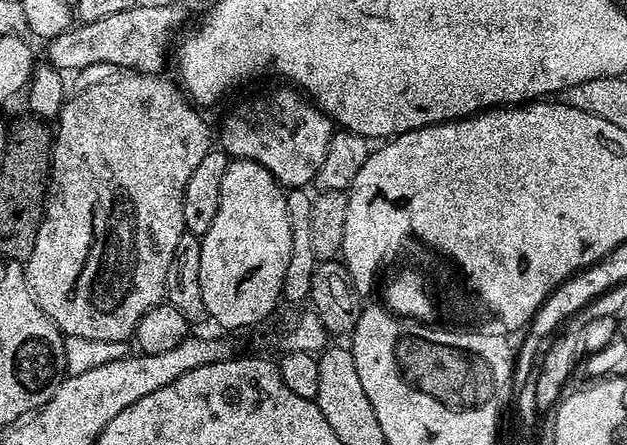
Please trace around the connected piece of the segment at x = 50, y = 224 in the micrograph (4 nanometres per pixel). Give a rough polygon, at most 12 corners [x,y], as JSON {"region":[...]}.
{"region":[[173,79],[60,110],[23,263],[68,338],[165,301],[214,146]]}

